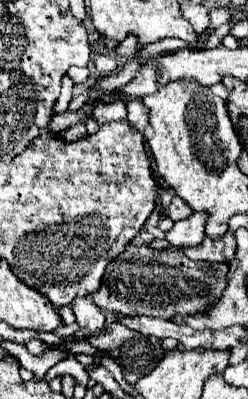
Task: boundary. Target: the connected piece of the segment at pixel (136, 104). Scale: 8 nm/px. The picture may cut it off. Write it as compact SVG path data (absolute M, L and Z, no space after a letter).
M131 100L127 104L127 112L129 112L127 114L129 124L137 124L139 130L145 130L147 128L149 120L147 120L147 114L145 114L145 104L141 100Z

